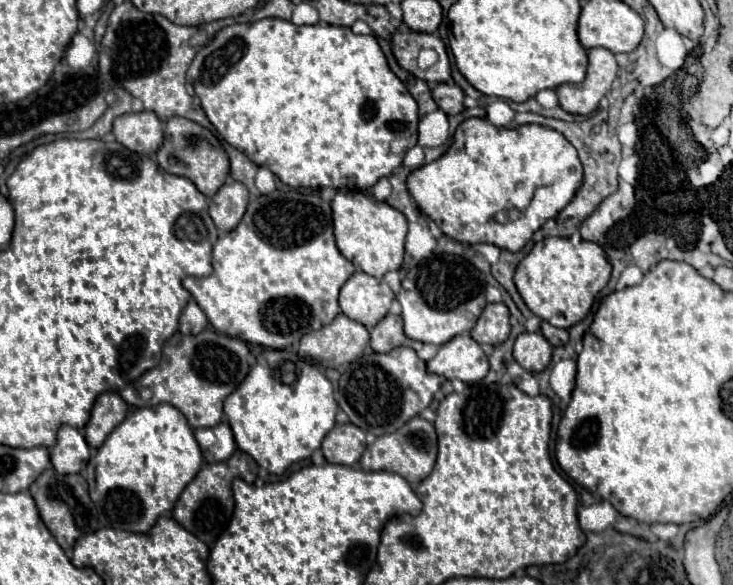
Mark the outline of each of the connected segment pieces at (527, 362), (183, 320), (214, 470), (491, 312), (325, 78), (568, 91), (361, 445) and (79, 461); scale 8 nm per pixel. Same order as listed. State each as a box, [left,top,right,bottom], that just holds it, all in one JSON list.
[[514,332,552,372],[180,300,208,334],[174,450,258,544],[470,304,510,346],[186,18,418,190],[556,48,618,114],[322,424,366,466],[50,426,90,474]]

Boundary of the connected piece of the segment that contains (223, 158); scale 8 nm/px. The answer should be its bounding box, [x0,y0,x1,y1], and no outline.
[156,116,230,198]

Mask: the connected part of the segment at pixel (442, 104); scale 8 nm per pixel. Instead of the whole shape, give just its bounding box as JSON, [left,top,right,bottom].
[432,82,464,116]

